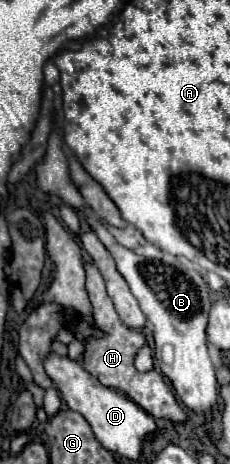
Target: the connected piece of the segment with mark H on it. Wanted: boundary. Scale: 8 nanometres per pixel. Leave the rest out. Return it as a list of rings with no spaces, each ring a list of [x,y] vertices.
[[[87,262],[87,292],[91,296],[91,304],[93,304],[93,312],[95,312],[95,322],[109,336],[101,338],[101,340],[89,340],[87,342],[83,368],[89,374],[93,374],[103,386],[109,386],[109,388],[115,388],[115,390],[123,390],[135,404],[139,404],[153,418],[165,418],[169,422],[187,422],[189,416],[179,406],[179,402],[177,402],[175,394],[171,392],[169,384],[165,382],[163,374],[159,374],[157,370],[151,370],[151,372],[145,372],[145,374],[135,370],[133,356],[135,356],[137,348],[141,348],[145,344],[145,336],[139,330],[127,328],[119,320],[111,298],[105,294],[105,284],[103,284],[103,278],[99,276],[99,270],[95,266],[91,266],[89,262]]]

